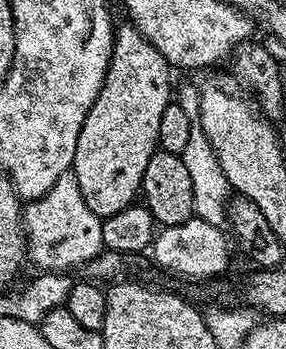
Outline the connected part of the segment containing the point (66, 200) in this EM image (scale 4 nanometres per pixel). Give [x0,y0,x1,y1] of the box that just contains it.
[23,171,105,274]

